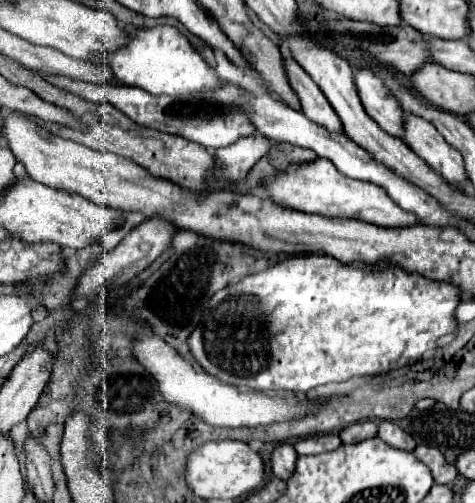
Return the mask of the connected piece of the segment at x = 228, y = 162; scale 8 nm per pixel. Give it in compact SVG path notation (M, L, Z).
M248 136L240 138L240 142L234 142L234 146L224 146L214 152L216 158L216 176L222 176L230 182L240 180L248 174L248 170L274 146L264 136Z

